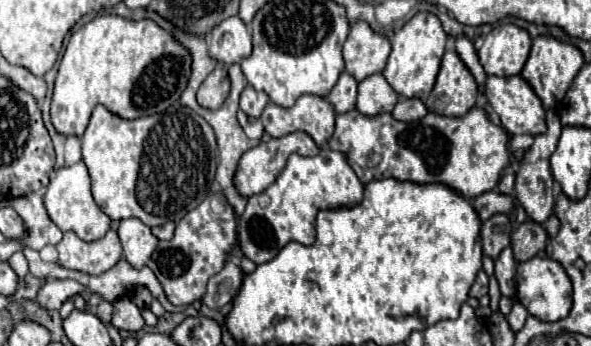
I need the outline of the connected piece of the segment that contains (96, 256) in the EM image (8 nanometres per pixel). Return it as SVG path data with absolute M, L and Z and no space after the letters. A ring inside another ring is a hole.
M109 230L101 240L95 242L83 242L73 232L67 232L57 244L57 252L57 264L91 276L99 276L111 270L123 258L119 236L113 230Z

